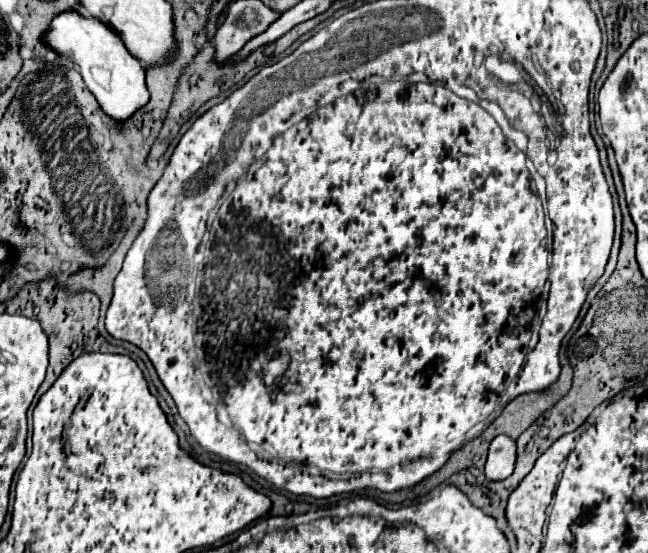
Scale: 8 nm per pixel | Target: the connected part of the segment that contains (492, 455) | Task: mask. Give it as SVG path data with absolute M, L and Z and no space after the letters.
M498 435L490 445L486 477L490 481L500 481L510 477L514 471L514 461L516 461L516 443L506 435Z

